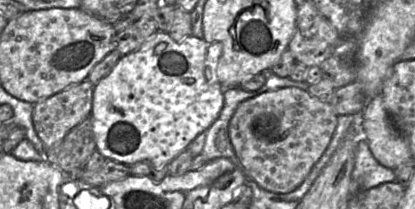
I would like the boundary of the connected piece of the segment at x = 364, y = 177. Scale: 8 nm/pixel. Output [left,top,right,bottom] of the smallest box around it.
[352,140,396,190]

